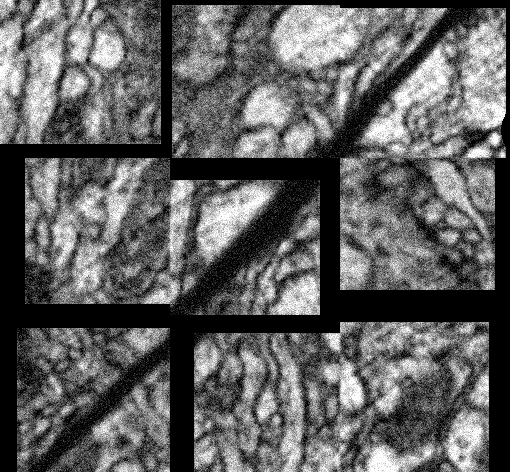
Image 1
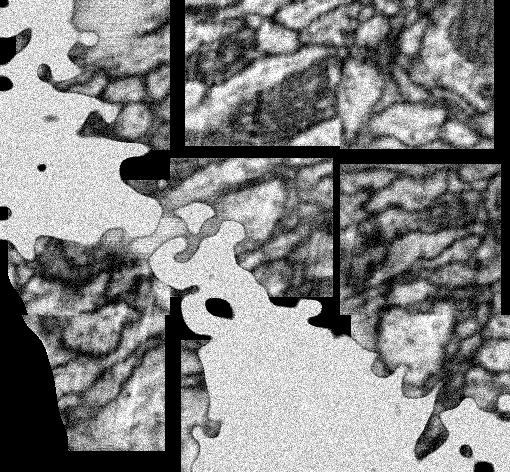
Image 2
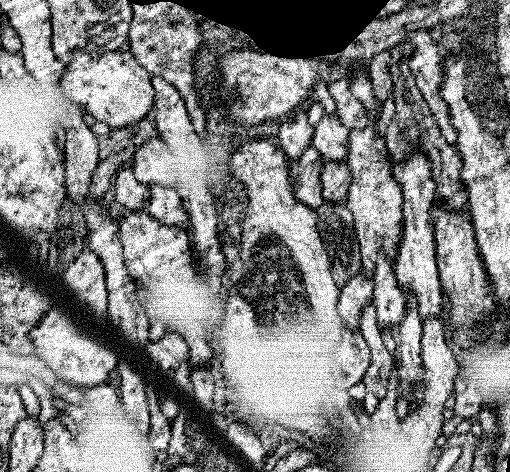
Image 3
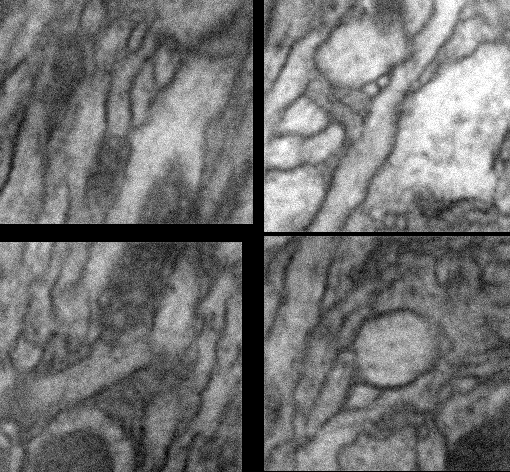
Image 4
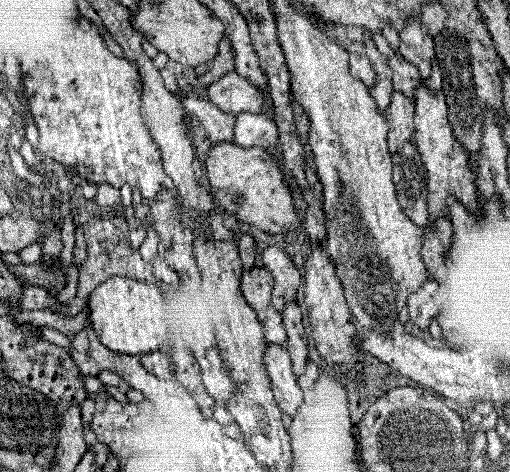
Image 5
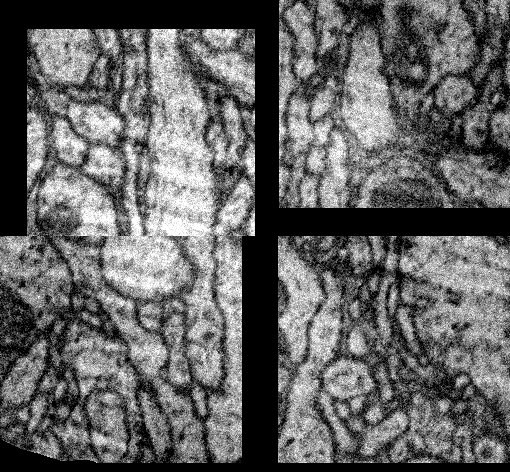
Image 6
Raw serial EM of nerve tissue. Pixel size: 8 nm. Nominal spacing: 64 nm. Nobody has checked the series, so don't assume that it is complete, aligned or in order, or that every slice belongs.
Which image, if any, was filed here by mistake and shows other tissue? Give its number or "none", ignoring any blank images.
none

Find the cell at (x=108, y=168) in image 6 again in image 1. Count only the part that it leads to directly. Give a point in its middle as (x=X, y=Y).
(x=262, y=146)

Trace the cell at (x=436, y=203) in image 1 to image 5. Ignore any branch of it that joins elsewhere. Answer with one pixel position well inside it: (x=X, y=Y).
(x=31, y=255)

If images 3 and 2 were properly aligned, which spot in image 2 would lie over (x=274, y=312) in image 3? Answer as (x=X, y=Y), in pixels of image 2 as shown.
(x=314, y=108)

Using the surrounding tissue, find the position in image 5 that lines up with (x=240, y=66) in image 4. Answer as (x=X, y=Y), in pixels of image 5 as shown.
(x=283, y=51)

